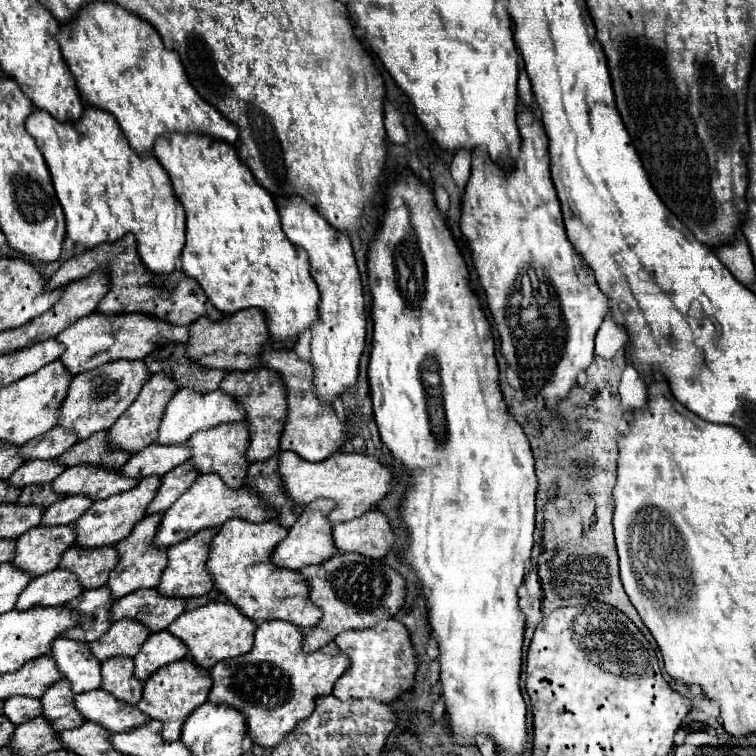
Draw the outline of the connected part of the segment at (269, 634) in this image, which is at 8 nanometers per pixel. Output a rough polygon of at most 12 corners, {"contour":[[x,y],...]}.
{"contour":[[258,626],[254,648],[210,670],[208,700],[278,746],[332,694],[350,658],[302,652],[302,628]]}

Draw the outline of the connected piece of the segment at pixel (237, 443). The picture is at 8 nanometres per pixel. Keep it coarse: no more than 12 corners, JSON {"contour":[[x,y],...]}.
{"contour":[[242,422],[196,432],[200,474],[216,472],[230,488],[246,480],[250,430]]}

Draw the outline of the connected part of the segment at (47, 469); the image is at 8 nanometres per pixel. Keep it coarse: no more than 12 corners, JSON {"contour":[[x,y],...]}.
{"contour":[[58,460],[24,462],[10,484],[50,484],[66,466]]}

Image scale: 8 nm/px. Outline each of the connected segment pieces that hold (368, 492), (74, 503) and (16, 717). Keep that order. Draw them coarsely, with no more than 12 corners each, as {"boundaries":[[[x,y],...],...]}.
{"boundaries":[[[280,454],[294,502],[336,500],[332,522],[366,514],[396,484],[378,458]],[[64,496],[42,516],[44,526],[76,522],[94,502]],[[14,696],[4,702],[12,724],[42,714],[40,698]]]}

